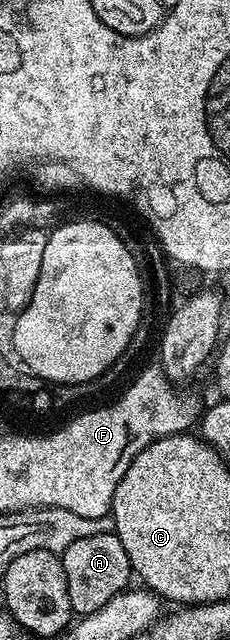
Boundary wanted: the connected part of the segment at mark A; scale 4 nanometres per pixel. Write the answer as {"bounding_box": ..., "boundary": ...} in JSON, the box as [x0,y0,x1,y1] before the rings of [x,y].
{"bounding_box":[60,532,132,616],"boundary":[[[91,532],[82,538],[67,541],[65,550],[60,554],[64,576],[68,580],[70,609],[78,616],[96,612],[131,585],[132,571],[124,544],[120,544],[118,535],[113,532],[98,533]]]}

